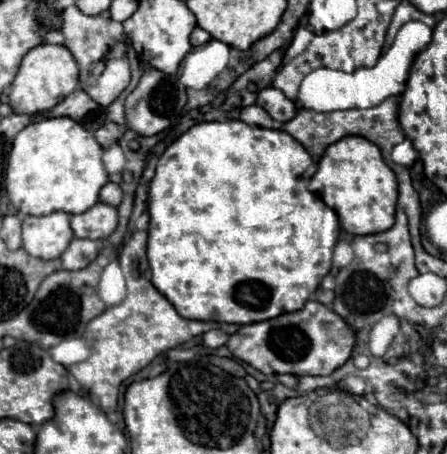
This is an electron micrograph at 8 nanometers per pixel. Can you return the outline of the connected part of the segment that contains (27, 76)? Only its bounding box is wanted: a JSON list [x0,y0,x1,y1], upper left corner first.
[9,44,79,114]

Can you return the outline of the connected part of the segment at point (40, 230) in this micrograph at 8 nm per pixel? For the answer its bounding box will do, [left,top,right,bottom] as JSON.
[23,212,73,260]

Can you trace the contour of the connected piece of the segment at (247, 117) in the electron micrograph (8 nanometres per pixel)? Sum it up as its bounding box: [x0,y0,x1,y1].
[239,104,275,128]

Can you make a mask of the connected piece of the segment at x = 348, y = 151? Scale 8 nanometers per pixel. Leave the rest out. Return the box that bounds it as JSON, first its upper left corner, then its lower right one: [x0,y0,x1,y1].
[309,136,399,236]

